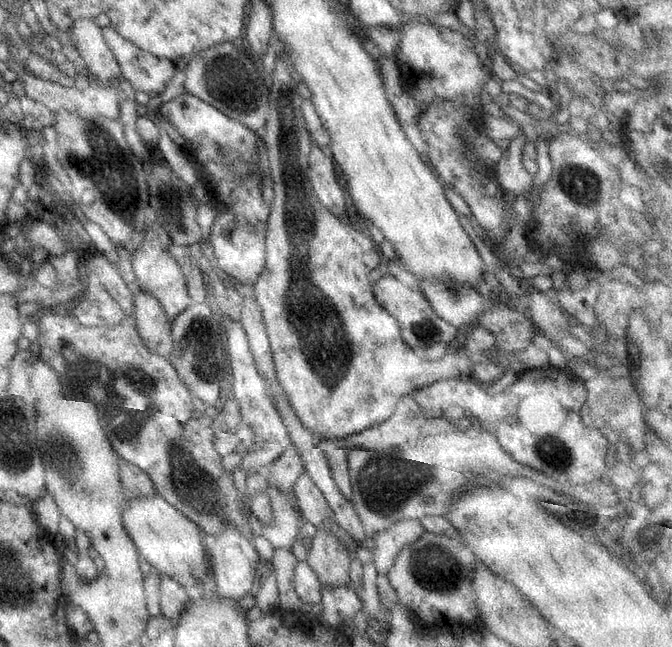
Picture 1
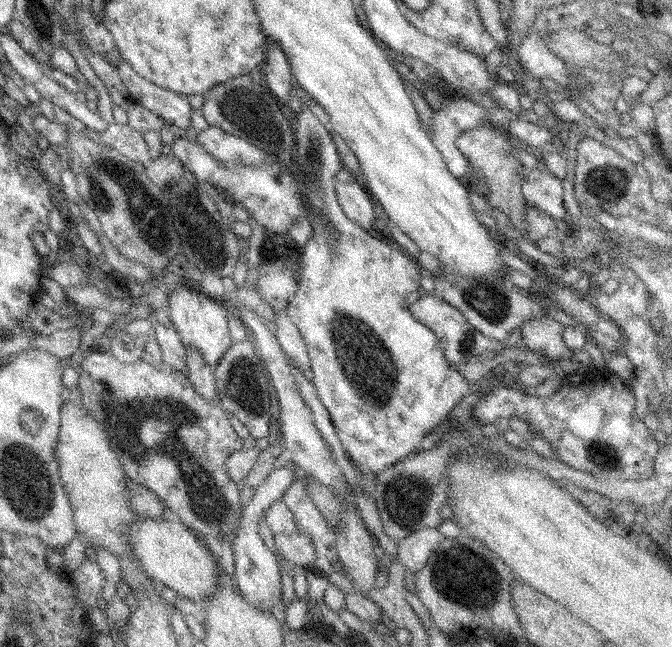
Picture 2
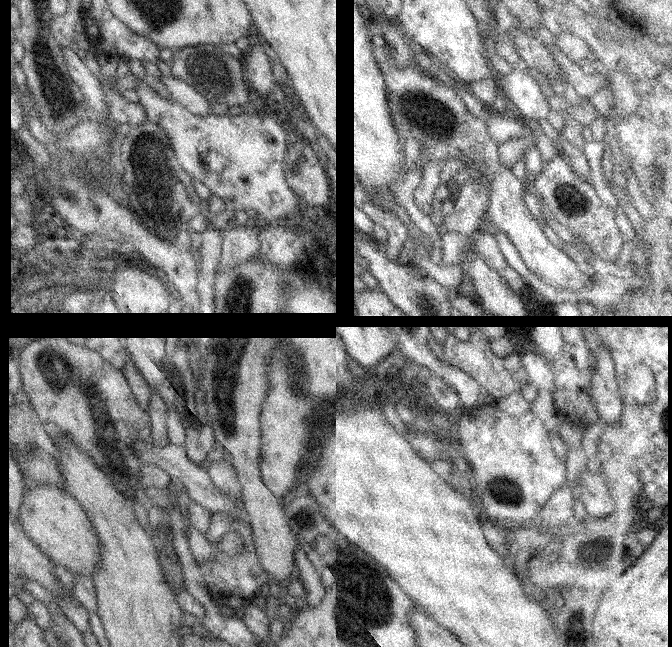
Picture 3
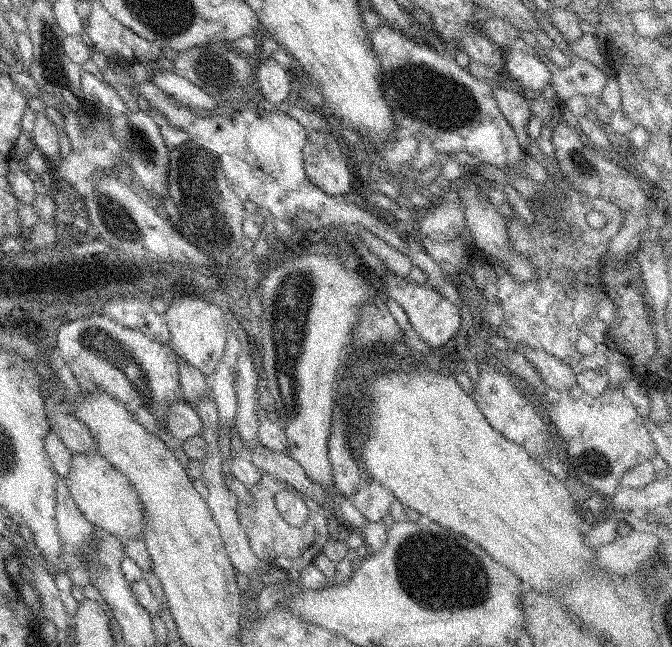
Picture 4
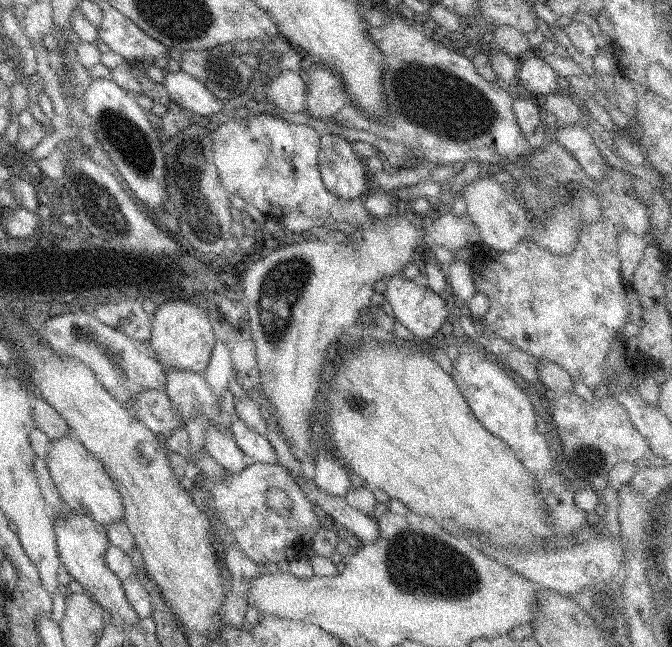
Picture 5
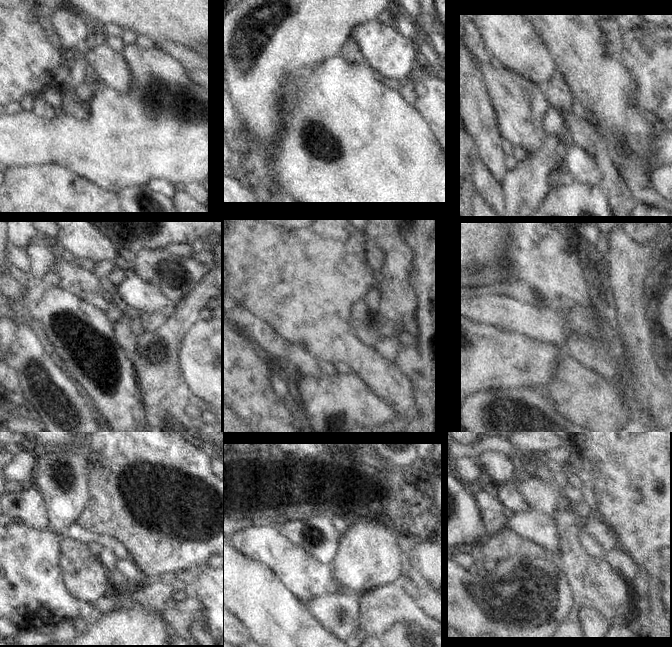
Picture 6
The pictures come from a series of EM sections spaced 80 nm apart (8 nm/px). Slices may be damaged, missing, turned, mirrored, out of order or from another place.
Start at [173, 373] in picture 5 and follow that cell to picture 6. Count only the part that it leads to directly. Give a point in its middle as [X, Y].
[386, 605]

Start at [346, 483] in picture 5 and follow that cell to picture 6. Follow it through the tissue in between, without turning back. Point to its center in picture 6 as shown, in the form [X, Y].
[71, 28]

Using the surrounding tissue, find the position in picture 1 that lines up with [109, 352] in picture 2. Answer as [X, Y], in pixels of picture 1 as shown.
[69, 309]

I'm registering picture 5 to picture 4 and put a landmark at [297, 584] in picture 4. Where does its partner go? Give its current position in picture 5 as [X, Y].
[284, 579]

